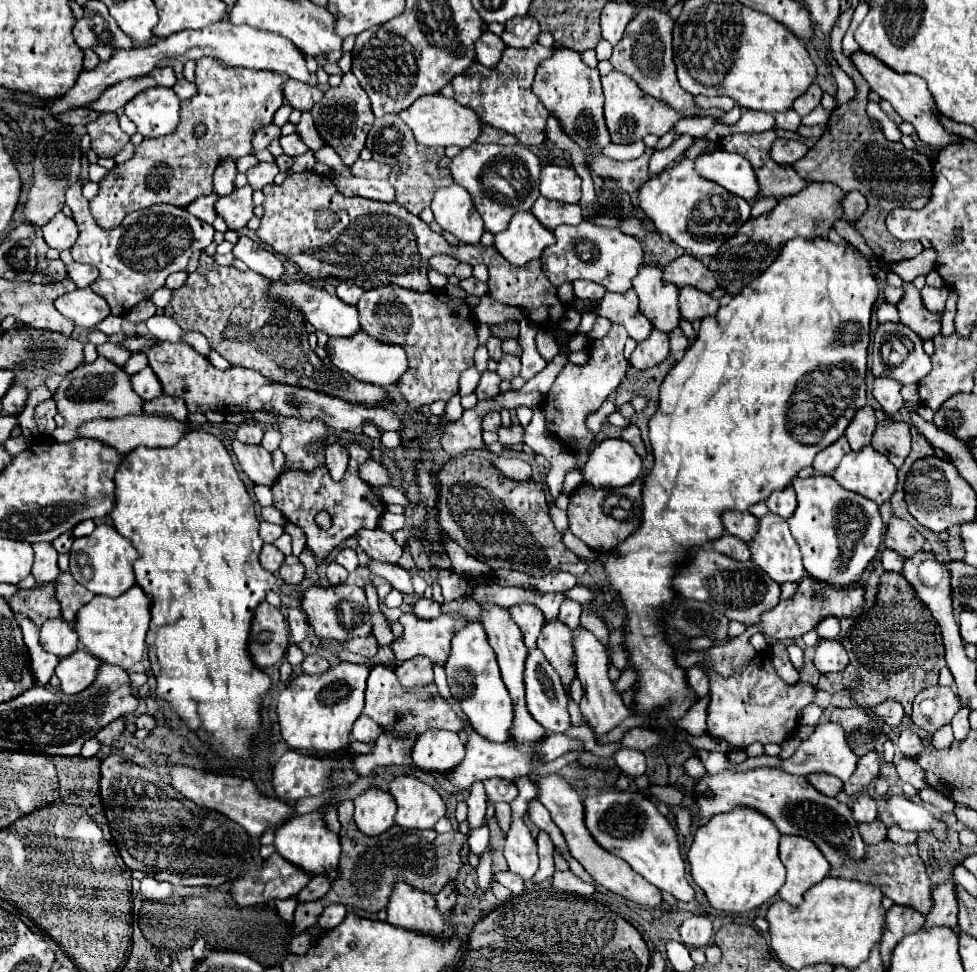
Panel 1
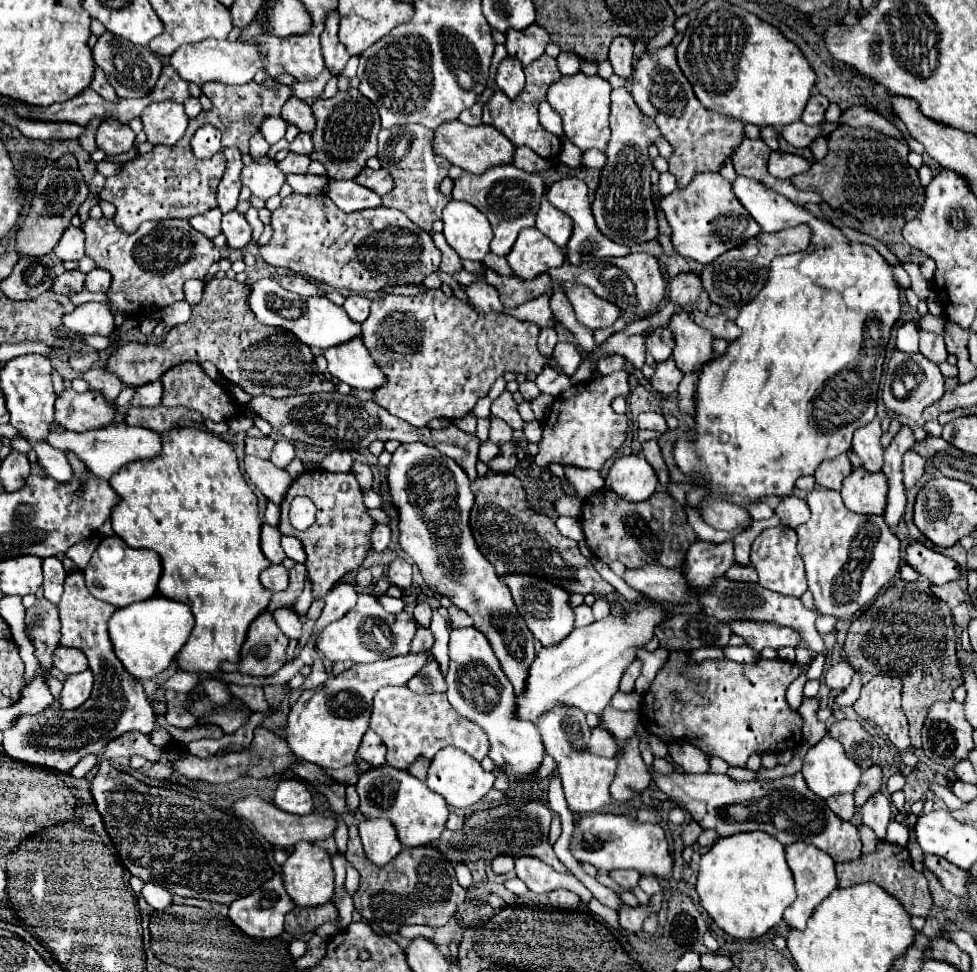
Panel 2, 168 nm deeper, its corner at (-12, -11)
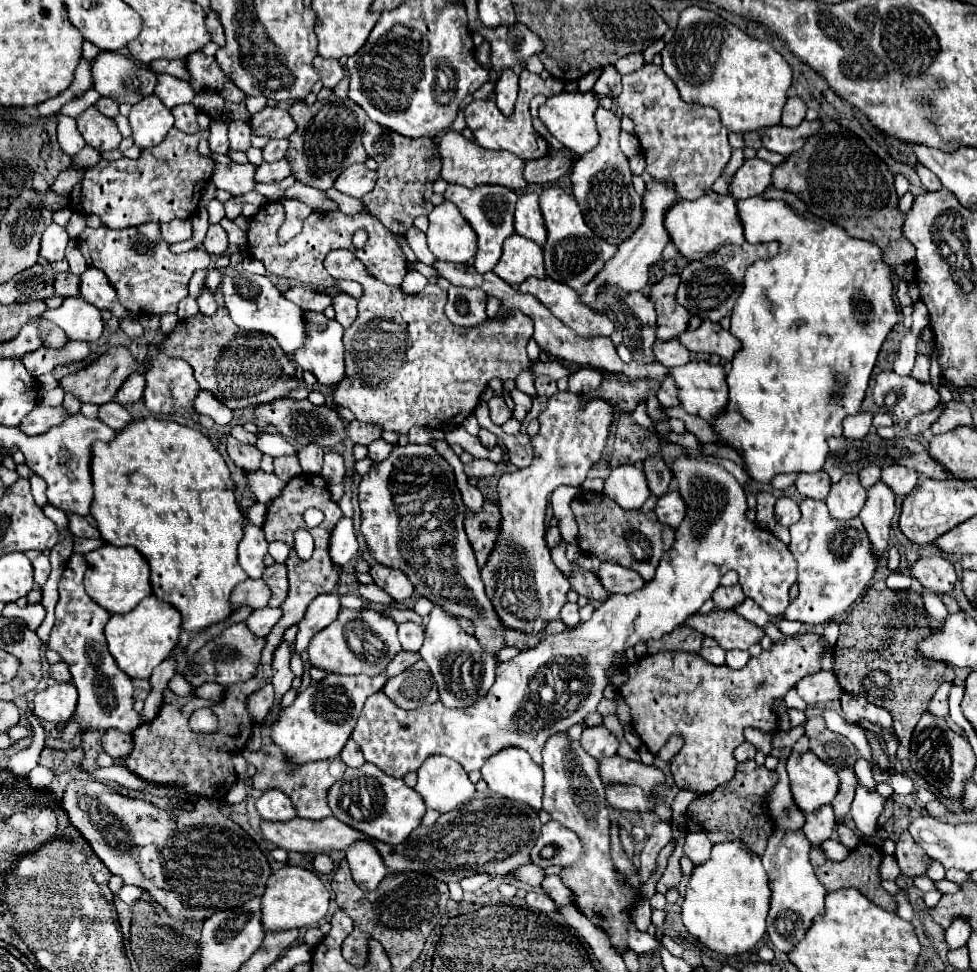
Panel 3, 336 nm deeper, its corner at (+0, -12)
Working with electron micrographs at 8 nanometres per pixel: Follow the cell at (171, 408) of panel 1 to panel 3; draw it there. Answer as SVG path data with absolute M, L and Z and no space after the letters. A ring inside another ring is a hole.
M111 400L99 408L99 420L107 422L107 426L111 426L115 430L123 430L133 420L133 416L127 412L125 406Z

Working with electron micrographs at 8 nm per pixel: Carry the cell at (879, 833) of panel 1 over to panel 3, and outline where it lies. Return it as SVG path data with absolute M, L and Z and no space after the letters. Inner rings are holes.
M841 824L841 826L837 828L837 838L839 838L839 842L843 842L849 850L853 850L853 848L859 844L859 836L857 836L851 828L847 828L845 824Z

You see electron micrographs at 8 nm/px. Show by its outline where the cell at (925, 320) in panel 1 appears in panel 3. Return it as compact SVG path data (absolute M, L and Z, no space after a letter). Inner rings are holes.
M917 354L915 368L913 368L911 376L917 378L917 380L921 380L921 382L929 380L929 356L927 354Z

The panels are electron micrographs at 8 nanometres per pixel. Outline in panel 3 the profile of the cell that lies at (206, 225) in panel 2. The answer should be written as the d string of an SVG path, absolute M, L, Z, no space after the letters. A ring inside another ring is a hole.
M171 220L161 226L161 234L163 234L165 242L169 242L169 244L183 242L183 240L191 238L193 224L191 224L191 220Z

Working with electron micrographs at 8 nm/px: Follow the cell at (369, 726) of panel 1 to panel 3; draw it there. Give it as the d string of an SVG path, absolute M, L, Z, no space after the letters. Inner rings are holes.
M349 740L349 742L345 744L345 748L341 750L341 758L343 758L343 762L345 762L347 766L351 766L351 768L357 768L357 766L365 764L363 752L361 752L361 748L357 746L357 742L353 742L353 740Z

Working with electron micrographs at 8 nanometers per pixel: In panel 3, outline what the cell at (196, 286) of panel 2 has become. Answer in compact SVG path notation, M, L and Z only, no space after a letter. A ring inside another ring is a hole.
M185 296L185 298L179 302L179 310L177 310L177 316L179 316L181 320L185 320L185 318L193 316L195 312L199 312L195 298L191 298L191 296Z

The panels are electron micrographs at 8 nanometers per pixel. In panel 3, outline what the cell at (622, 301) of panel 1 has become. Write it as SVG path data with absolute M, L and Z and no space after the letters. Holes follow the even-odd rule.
M675 338L669 342L653 344L653 354L655 354L655 360L667 368L683 366L691 358L691 352Z

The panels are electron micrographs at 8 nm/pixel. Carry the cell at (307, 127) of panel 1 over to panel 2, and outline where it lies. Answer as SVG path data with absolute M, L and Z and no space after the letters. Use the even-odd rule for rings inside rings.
M299 133L291 143L289 143L289 151L291 153L301 153L301 155L309 155L313 151L313 143L311 143L311 135L309 133Z

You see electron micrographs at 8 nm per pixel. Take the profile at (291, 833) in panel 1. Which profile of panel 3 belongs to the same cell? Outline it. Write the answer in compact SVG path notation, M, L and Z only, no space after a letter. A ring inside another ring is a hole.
M287 864L275 870L267 880L267 888L261 898L263 926L267 932L275 932L275 930L289 930L289 928L303 928L317 924L327 914L329 898L331 898L329 890L315 872Z

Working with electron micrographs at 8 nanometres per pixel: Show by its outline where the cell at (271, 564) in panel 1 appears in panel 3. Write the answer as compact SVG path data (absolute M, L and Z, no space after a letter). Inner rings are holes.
M247 578L245 582L241 582L241 586L237 586L231 594L231 604L235 608L239 606L251 606L251 608L265 608L269 604L271 598L271 590L265 584L263 578Z

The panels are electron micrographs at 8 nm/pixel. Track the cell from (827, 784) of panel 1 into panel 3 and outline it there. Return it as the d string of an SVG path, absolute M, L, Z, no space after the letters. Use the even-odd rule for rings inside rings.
M825 804L825 806L813 810L811 814L807 814L807 822L803 826L803 834L807 836L807 840L811 844L819 844L819 842L831 838L833 828L835 828L833 806Z

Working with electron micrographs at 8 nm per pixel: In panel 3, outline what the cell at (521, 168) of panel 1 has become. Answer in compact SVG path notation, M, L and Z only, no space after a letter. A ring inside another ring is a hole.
M449 184L445 190L445 198L451 200L453 204L457 204L459 212L463 214L463 218L471 224L471 228L475 230L477 238L479 238L479 250L475 254L475 268L479 272L489 272L495 268L495 264L501 258L501 246L505 242L505 238L509 238L511 234L515 234L513 228L513 218L515 218L515 204L517 204L517 192L509 190L507 186L497 186L497 184L485 184L485 186L477 186L473 190L465 188L465 186L457 186L457 184Z

